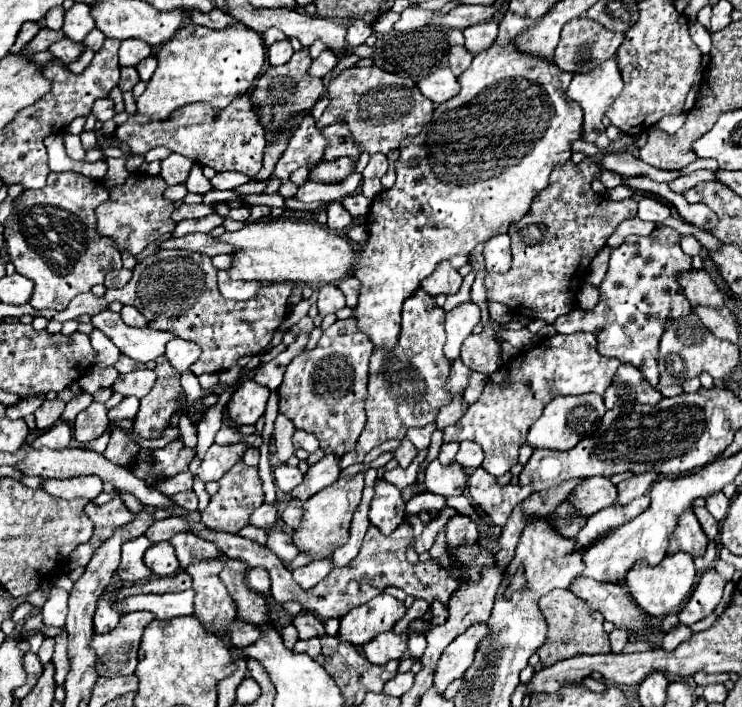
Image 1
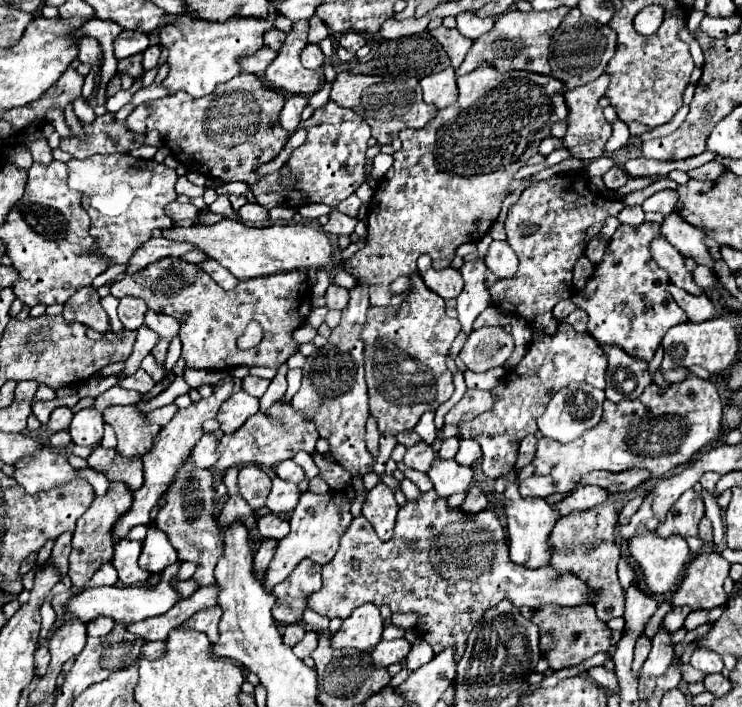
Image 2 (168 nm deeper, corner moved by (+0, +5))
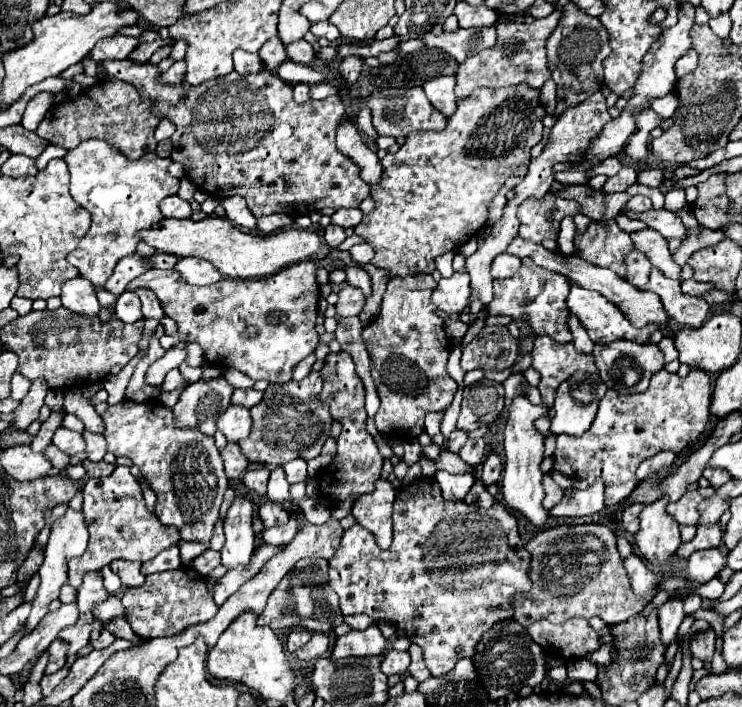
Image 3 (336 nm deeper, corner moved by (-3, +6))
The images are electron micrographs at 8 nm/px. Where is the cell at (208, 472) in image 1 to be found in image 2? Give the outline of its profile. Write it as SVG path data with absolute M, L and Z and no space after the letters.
M276 402L266 414L258 412L252 418L248 418L248 422L244 422L244 426L240 426L240 430L236 430L236 434L224 434L220 438L220 446L218 446L220 458L214 464L214 470L224 472L234 464L236 466L242 466L242 464L276 466L284 460L292 458L298 450L312 454L318 438L320 436L312 422L308 422L304 416L300 416L300 412L290 408L290 404Z

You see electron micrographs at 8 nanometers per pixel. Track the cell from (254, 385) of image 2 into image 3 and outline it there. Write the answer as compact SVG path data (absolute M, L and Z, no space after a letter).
M235 389L233 397L231 397L231 403L251 409L253 405L257 405L261 401L261 397L263 397L263 393L255 391L255 389Z

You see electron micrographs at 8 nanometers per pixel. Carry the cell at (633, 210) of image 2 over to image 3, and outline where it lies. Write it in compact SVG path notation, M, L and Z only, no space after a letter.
M635 195L635 197L631 197L631 199L629 199L627 207L629 207L631 211L643 213L643 211L651 209L651 199L649 199L649 197L643 197L643 195Z

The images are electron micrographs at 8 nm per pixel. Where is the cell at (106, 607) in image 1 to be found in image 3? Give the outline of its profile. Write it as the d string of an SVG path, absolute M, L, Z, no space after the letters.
M97 629L91 633L91 645L93 649L105 649L115 641L115 637L107 629Z

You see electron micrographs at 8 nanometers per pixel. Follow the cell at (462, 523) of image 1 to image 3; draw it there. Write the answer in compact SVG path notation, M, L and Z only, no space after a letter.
M491 451L489 457L485 459L483 471L481 471L481 481L485 483L485 487L493 485L493 483L499 479L501 471L503 471L503 459L501 459L495 451Z

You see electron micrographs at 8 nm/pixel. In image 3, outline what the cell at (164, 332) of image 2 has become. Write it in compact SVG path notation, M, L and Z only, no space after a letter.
M135 289L135 293L141 299L141 311L143 311L145 319L161 321L165 317L165 313L161 309L161 303L159 303L159 299L155 297L155 293L151 289Z

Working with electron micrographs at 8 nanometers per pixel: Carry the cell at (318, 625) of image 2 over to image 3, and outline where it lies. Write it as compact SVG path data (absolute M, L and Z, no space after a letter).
M365 614L348 616L348 621L346 622L348 622L351 628L357 630L364 630L373 624L378 624L376 620L373 620Z

